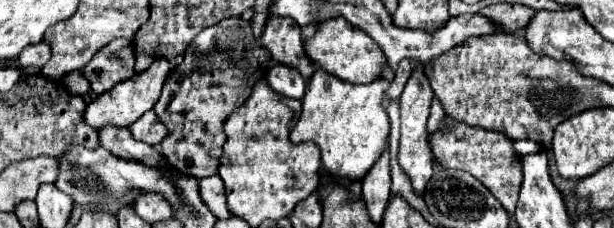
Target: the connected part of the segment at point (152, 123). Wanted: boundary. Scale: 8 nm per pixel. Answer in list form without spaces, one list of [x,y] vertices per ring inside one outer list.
[[[154,111],[144,113],[136,123],[129,126],[129,129],[133,137],[148,145],[158,145],[168,135],[168,129],[164,127],[164,123],[160,123],[160,119],[156,119]]]

